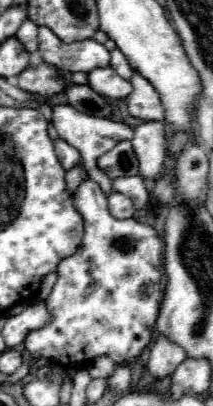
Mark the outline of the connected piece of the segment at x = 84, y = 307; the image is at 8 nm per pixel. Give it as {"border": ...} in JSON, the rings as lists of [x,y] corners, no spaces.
{"border":[[[85,178],[79,184],[73,194],[73,204],[83,218],[83,240],[73,256],[67,256],[59,262],[57,282],[47,298],[53,320],[41,330],[33,330],[25,338],[25,348],[31,352],[31,356],[51,358],[51,362],[65,368],[87,368],[99,354],[109,354],[117,364],[125,364],[129,360],[135,360],[153,338],[153,326],[163,298],[159,284],[163,240],[149,224],[141,224],[135,218],[113,218],[107,208],[107,196],[91,178]]]}

